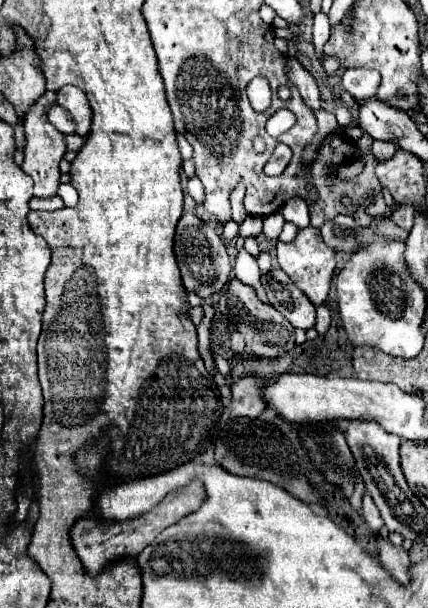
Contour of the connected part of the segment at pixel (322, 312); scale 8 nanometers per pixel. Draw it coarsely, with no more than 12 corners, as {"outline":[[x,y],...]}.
{"outline":[[322,304],[316,308],[318,334],[330,326],[330,310]]}

